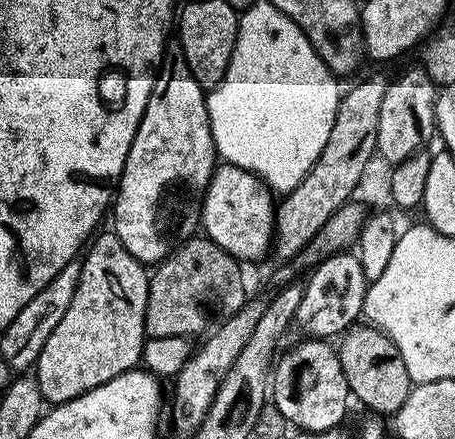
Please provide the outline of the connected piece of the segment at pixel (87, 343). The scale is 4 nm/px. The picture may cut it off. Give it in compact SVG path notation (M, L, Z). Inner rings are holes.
M113 232L101 234L89 243L81 259L82 271L76 284L76 296L72 296L72 304L68 304L68 312L64 312L60 324L52 328L52 336L48 336L48 344L44 344L36 363L40 392L50 404L67 402L100 384L108 384L108 380L135 369L142 361L142 349L148 337L146 309L150 274L147 267L138 262L124 244L120 244Z

